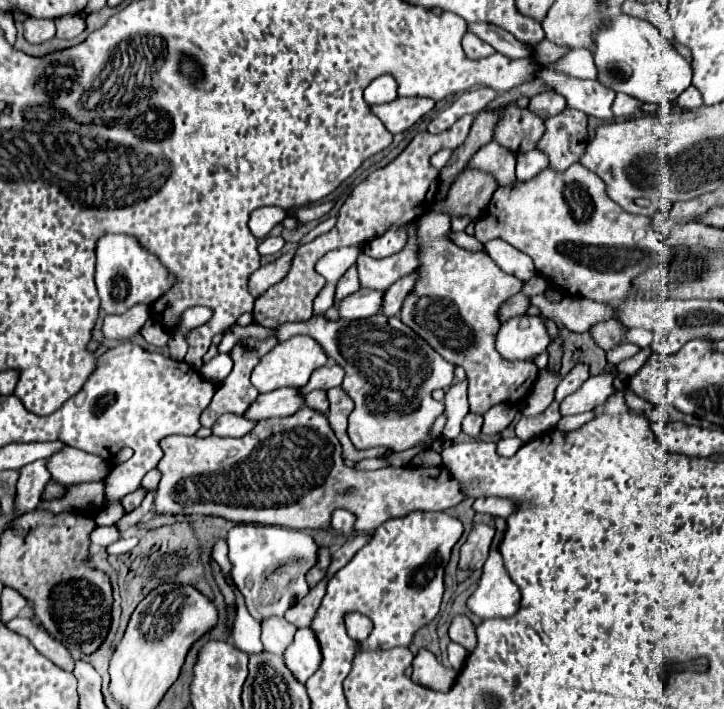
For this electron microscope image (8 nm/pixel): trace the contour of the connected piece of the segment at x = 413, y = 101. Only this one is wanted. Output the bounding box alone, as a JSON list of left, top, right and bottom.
[372,98,434,134]

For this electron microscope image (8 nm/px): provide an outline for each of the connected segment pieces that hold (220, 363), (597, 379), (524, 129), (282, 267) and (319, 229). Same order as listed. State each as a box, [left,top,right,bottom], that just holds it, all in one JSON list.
[[200,354,232,382],[560,370,616,416],[496,104,542,152],[248,250,296,298],[299,217,337,246]]

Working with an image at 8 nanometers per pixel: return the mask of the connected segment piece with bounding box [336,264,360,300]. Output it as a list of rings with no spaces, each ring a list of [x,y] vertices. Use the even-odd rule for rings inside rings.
[[[354,264],[340,278],[340,282],[336,286],[336,300],[344,298],[344,296],[348,296],[348,294],[352,294],[356,290],[360,290],[360,286],[358,286],[358,274],[356,274],[356,264]]]

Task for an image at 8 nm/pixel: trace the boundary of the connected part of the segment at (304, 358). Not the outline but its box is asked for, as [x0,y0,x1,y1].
[252,336,328,392]

